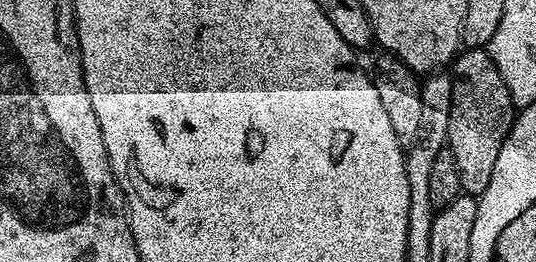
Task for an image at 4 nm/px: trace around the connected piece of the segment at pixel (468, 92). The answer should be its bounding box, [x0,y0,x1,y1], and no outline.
[448,49,516,197]

